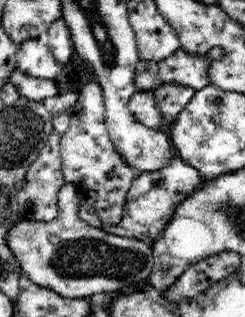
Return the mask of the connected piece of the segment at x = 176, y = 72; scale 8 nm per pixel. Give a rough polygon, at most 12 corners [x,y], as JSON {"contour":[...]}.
{"contour":[[181,47],[158,62],[162,83],[195,91],[210,84],[206,57]]}

